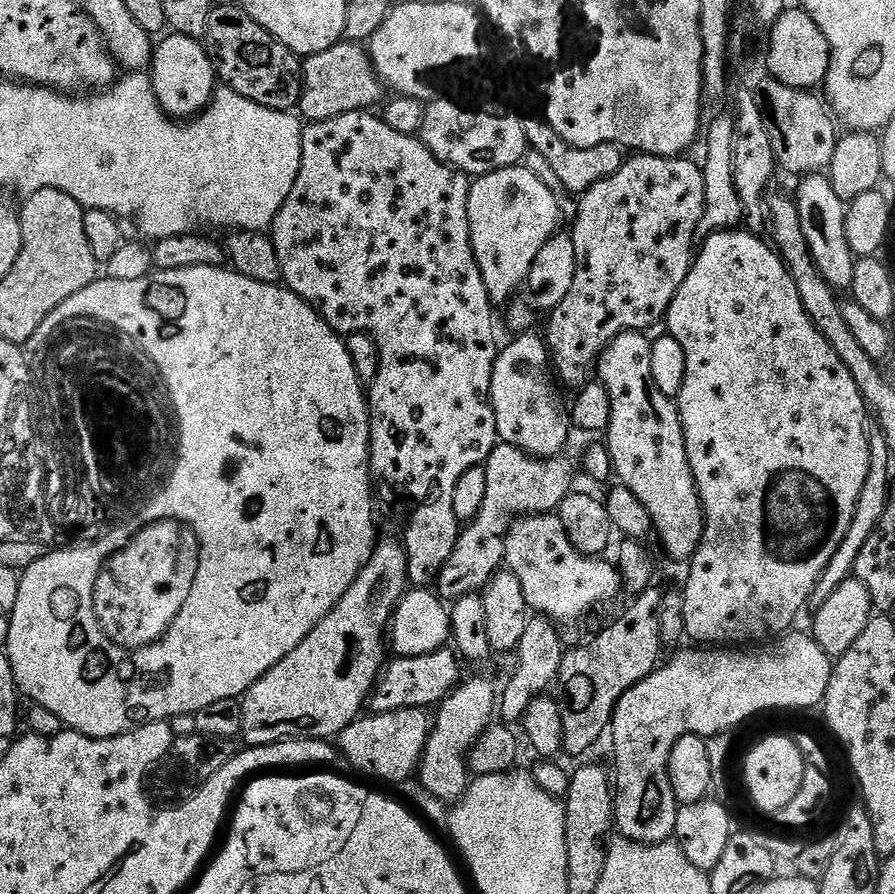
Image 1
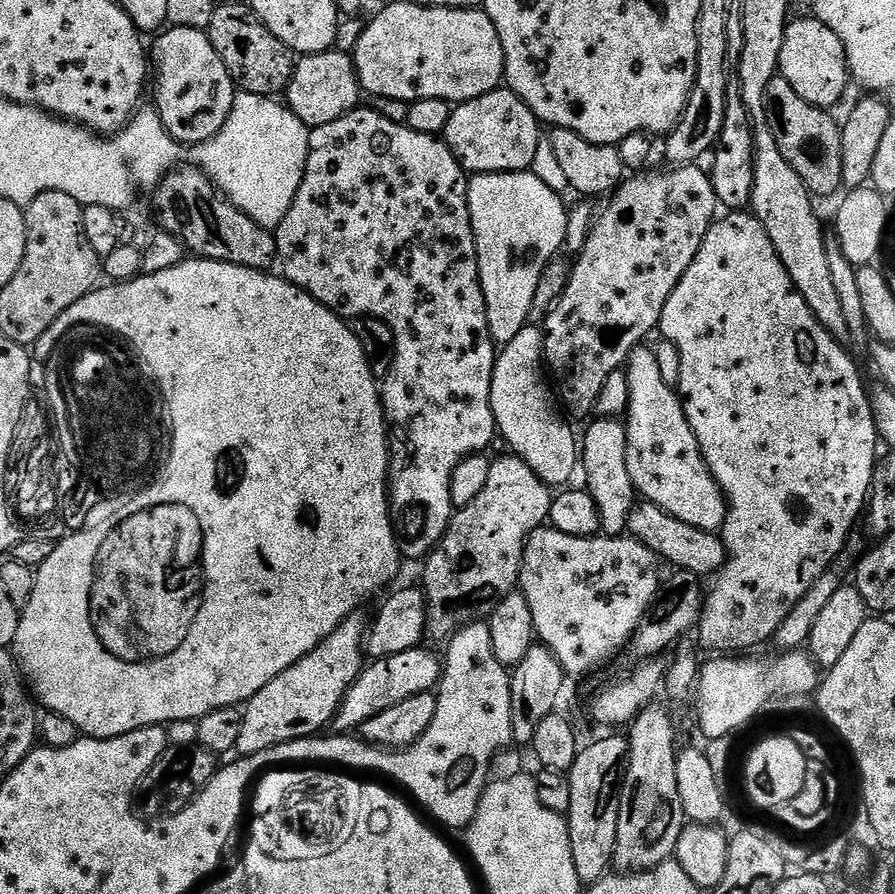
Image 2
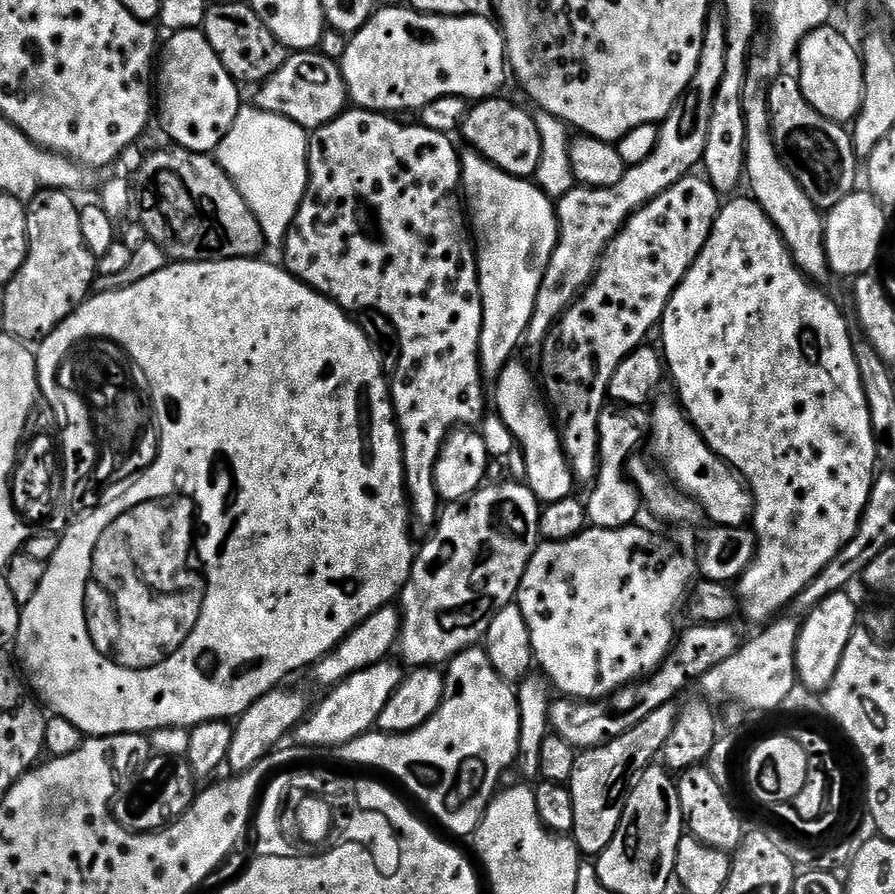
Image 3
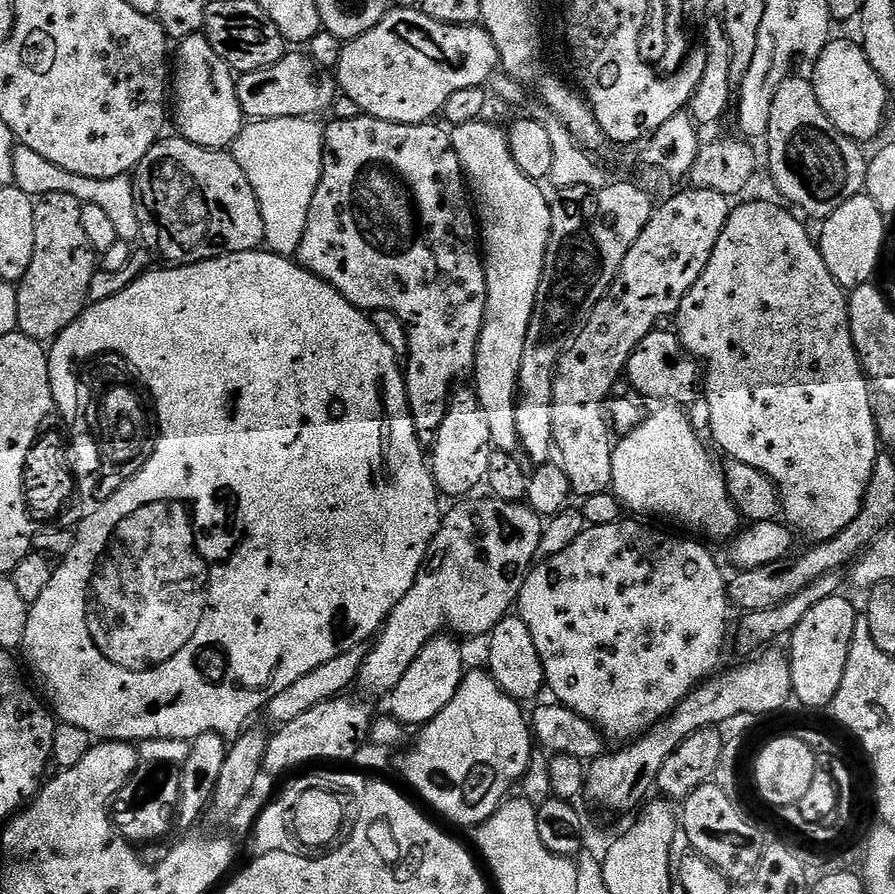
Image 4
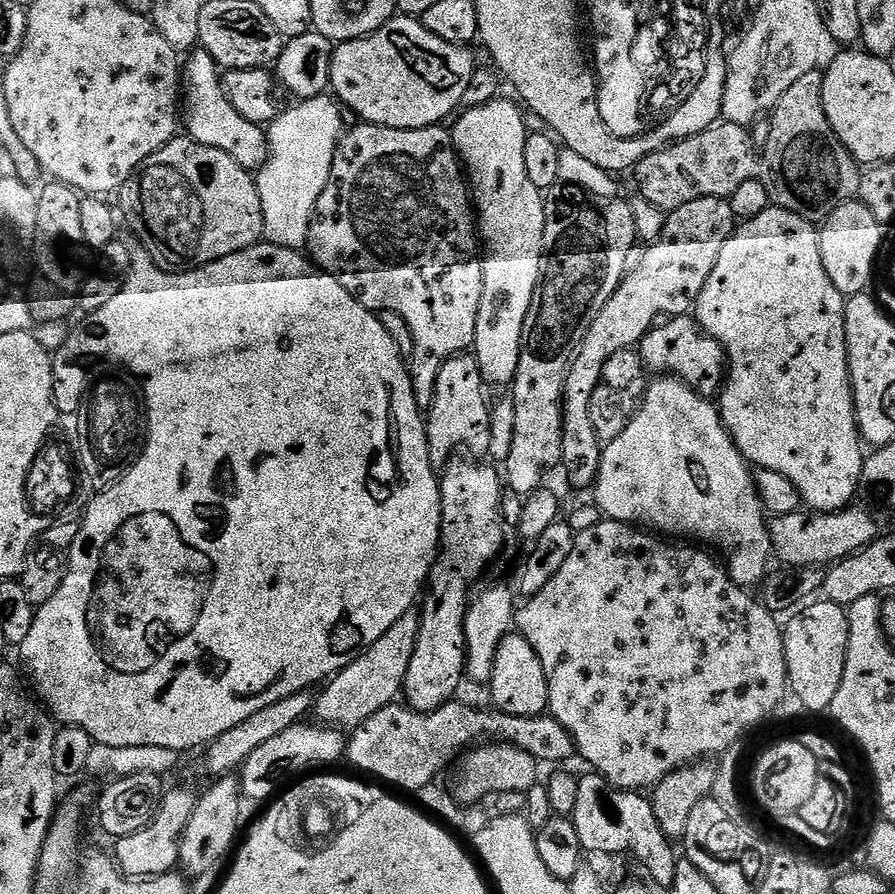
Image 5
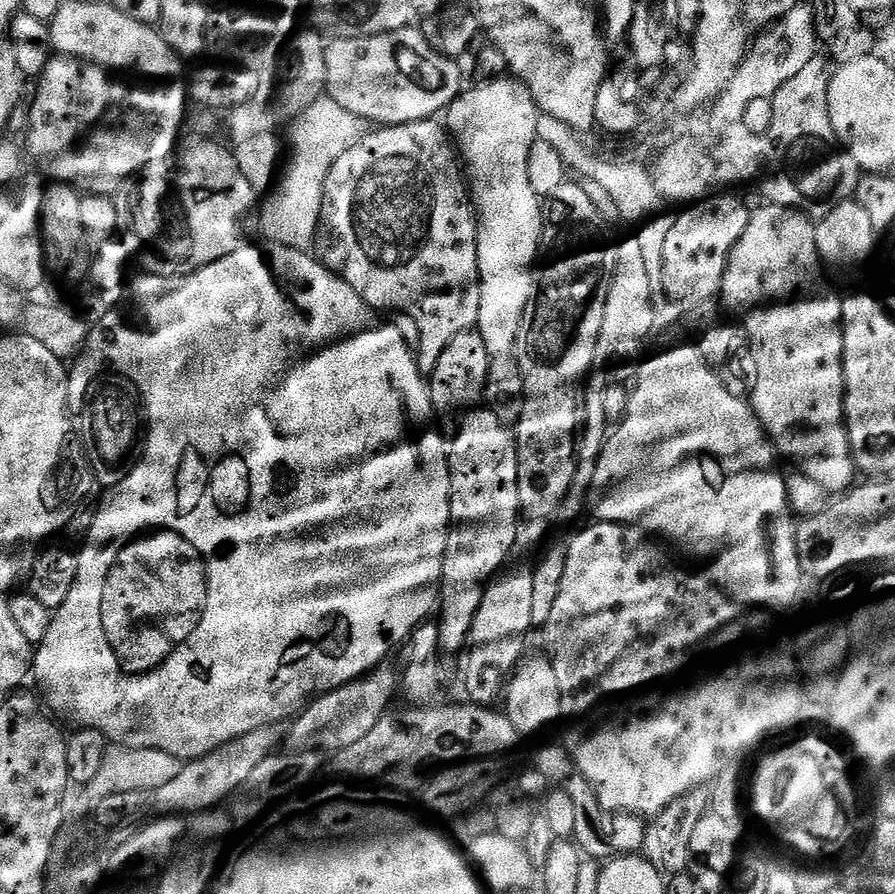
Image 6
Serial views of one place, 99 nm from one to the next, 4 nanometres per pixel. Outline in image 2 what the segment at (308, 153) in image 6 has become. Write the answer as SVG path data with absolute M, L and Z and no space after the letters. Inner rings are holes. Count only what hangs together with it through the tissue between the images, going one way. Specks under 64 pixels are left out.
M237 91L226 122L216 136L195 145L191 152L196 159L193 160L195 167L212 181L221 196L227 198L238 210L245 212L251 220L258 222L258 226L274 230L282 222L282 218L286 218L298 194L298 186L302 186L308 157L309 131L308 125L303 124L291 108L279 99Z

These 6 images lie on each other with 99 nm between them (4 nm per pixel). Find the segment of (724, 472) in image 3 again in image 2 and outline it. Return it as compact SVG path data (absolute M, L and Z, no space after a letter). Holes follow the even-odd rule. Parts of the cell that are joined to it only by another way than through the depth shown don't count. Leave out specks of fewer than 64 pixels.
M648 346L635 348L626 361L628 378L628 411L626 427L626 468L635 491L647 503L666 510L678 522L698 530L719 533L728 513L724 491L710 474L694 438L694 430L684 413L684 405L677 393L664 381L660 360Z

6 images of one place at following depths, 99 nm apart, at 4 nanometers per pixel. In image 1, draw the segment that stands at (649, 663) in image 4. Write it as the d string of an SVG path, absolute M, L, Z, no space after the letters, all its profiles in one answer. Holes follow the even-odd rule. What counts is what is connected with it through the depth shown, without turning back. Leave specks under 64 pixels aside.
M556 514L515 517L504 536L504 564L522 582L529 609L560 626L582 619L599 604L608 604L622 593L617 565L608 558L581 554L566 538Z

